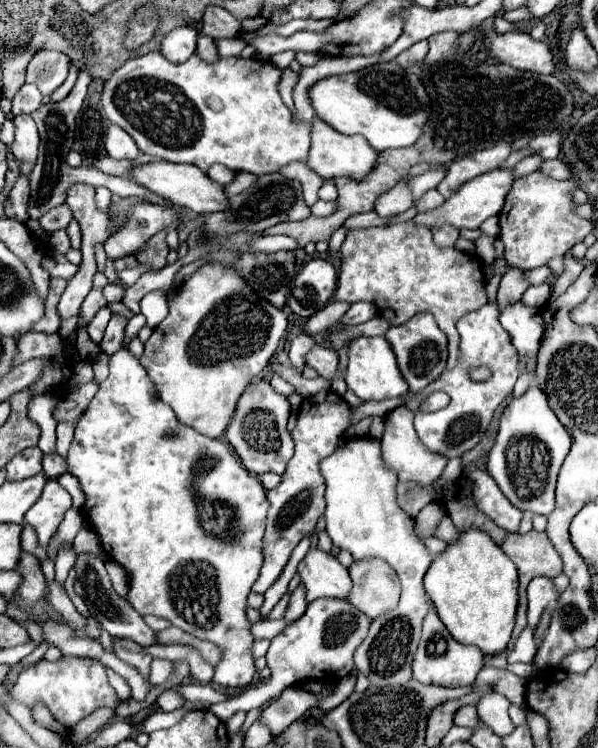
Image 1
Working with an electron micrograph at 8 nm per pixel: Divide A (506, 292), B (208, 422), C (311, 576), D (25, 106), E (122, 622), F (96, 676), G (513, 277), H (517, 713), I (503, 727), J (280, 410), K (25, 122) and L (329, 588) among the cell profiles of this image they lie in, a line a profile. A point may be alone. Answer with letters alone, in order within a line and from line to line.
A G
B
C L
D
E
F
H
I
J
K

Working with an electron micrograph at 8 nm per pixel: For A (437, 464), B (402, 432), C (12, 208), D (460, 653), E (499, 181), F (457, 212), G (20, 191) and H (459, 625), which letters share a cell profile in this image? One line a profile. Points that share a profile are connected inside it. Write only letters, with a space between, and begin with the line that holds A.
A B
C G
D
E F
H

